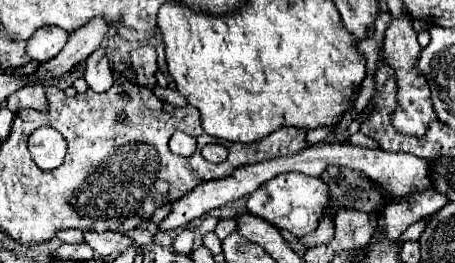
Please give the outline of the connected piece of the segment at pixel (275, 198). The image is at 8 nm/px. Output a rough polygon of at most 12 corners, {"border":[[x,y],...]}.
{"border":[[282,174],[248,212],[302,238],[338,210],[320,178]]}

